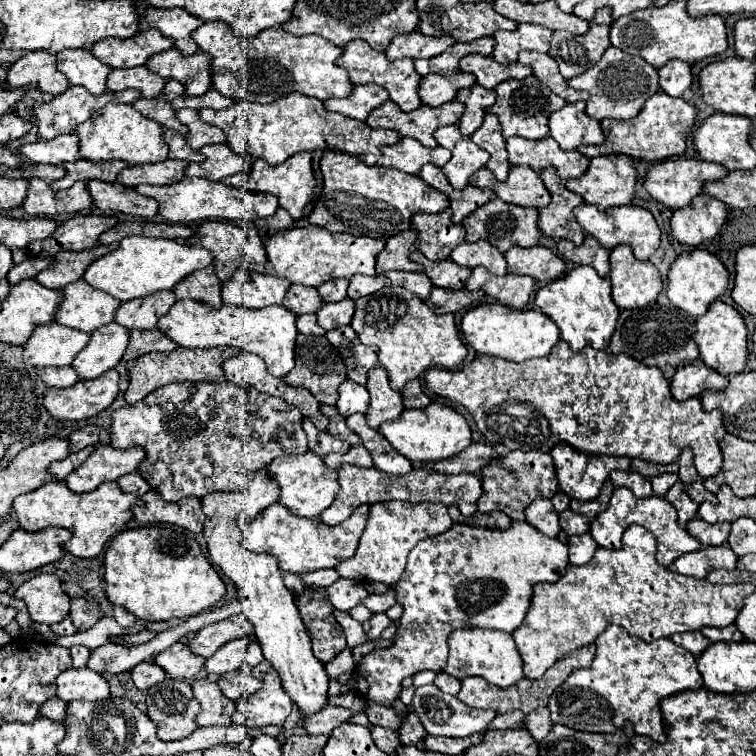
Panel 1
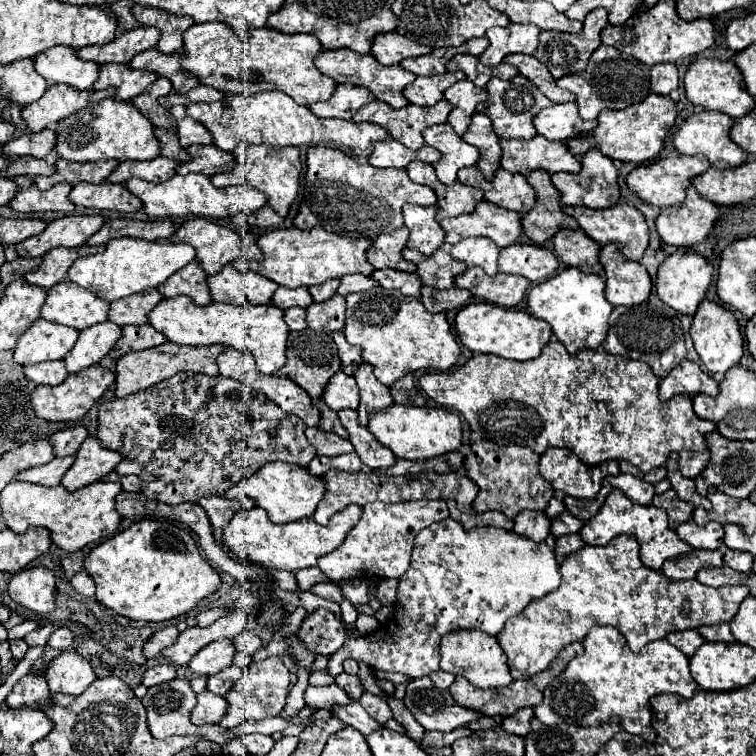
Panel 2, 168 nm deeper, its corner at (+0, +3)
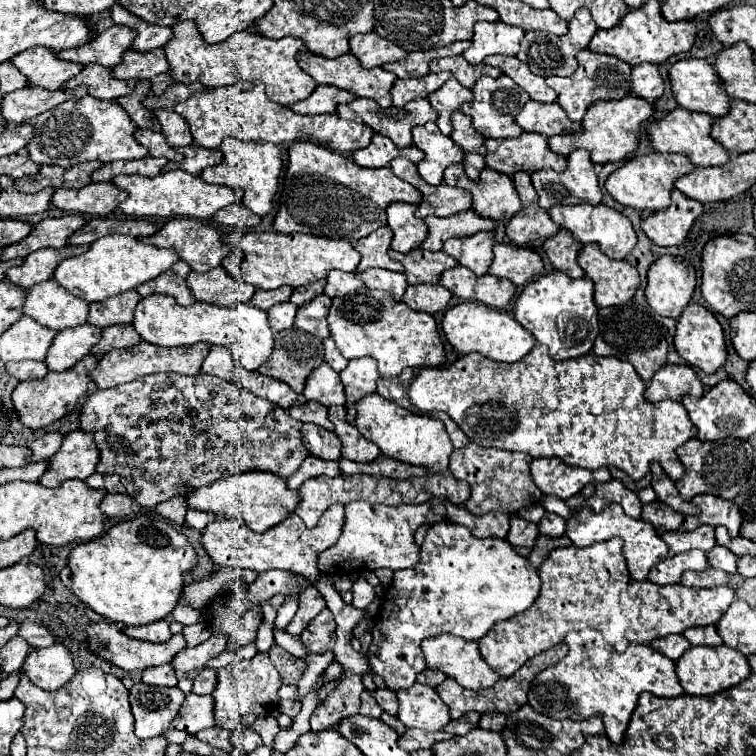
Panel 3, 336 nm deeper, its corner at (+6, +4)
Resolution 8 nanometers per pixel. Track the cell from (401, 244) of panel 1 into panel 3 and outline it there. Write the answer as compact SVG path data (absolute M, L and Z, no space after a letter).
M383 226L375 232L371 232L365 238L359 238L353 248L361 254L361 262L357 272L367 270L367 268L385 268L385 270L393 270L393 272L401 272L401 262L391 260L387 250L391 244L393 232L389 226Z

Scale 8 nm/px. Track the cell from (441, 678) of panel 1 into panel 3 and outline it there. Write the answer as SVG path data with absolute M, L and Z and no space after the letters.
M423 670L423 672L417 676L417 682L435 688L435 686L439 686L445 678L447 678L447 676L445 676L443 672L437 672L437 670Z

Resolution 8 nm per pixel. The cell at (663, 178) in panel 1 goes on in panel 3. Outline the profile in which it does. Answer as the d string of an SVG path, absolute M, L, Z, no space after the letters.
M651 152L645 156L633 156L631 160L627 160L623 166L619 166L615 172L609 174L605 188L607 192L623 206L631 206L635 210L663 210L671 204L669 194L673 190L673 182L683 176L689 174L695 166L689 164L689 160L681 154L659 154L659 152Z

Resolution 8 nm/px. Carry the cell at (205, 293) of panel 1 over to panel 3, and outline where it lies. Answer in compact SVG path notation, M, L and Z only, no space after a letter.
M177 260L169 272L163 272L161 276L153 278L151 282L145 282L141 286L137 286L135 290L141 294L141 296L149 296L153 292L159 292L159 294L169 294L173 296L181 306L187 306L187 304L193 304L195 298L193 294L187 290L187 276L189 276L191 268L183 262L183 260Z

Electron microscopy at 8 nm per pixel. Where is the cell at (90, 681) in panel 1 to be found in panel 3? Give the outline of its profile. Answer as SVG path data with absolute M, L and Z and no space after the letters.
M63 644L31 650L23 664L23 674L29 676L29 680L43 690L61 688L61 684L73 678L73 672L73 658Z

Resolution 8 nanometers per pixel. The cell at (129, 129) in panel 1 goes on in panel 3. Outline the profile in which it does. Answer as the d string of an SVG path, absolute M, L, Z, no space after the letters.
M83 96L81 100L61 102L55 108L39 114L33 124L33 138L27 144L27 152L29 158L39 166L57 164L63 168L71 168L89 160L113 162L145 158L147 152L141 144L137 144L133 136L135 130L135 122L115 100L107 102L93 96Z

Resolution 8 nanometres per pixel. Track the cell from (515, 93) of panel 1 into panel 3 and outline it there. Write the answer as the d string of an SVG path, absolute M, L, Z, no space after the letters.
M481 76L475 82L475 86L471 88L471 92L473 92L473 100L465 102L459 110L471 118L473 128L481 136L485 136L485 138L513 138L523 132L521 128L517 128L517 124L513 124L513 116L517 116L517 112L521 112L521 108L529 100L529 96L521 88L517 88L517 84L509 76L499 76L499 78Z

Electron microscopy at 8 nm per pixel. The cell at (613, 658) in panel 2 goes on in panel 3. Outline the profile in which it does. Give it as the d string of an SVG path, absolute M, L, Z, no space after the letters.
M593 628L569 632L563 642L569 646L567 656L539 672L527 692L527 702L537 708L537 712L545 712L545 716L553 716L555 720L587 720L589 716L599 714L605 724L605 736L615 744L621 744L641 692L667 698L685 694L677 682L675 662L647 644L629 644L625 652L619 654L609 648L601 632Z

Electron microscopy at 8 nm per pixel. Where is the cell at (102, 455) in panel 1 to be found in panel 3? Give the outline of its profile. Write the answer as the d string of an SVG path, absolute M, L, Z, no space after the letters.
M75 430L63 436L63 444L57 454L51 456L47 462L45 476L39 478L39 484L57 488L61 482L69 478L85 480L95 472L99 460L97 446L93 444L93 438L85 430Z

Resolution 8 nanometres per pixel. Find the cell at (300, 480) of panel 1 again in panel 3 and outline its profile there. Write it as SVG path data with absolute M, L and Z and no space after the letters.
M245 472L197 488L189 496L185 496L185 500L193 510L211 512L223 518L237 518L253 528L253 532L265 532L293 512L293 508L297 506L297 492L289 492L289 488L285 488L285 480L269 472Z

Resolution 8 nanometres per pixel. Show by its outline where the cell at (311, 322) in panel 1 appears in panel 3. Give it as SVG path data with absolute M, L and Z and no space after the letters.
M281 302L273 308L269 308L267 318L269 318L271 330L281 332L285 328L291 328L293 320L295 320L295 312L297 312L297 306L293 302Z

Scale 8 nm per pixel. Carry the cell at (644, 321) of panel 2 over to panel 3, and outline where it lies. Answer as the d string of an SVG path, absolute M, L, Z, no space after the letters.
M635 302L613 306L613 308L599 308L599 336L593 344L595 356L615 356L619 360L629 360L643 382L649 382L653 374L665 366L667 362L667 328L659 322L657 314Z

